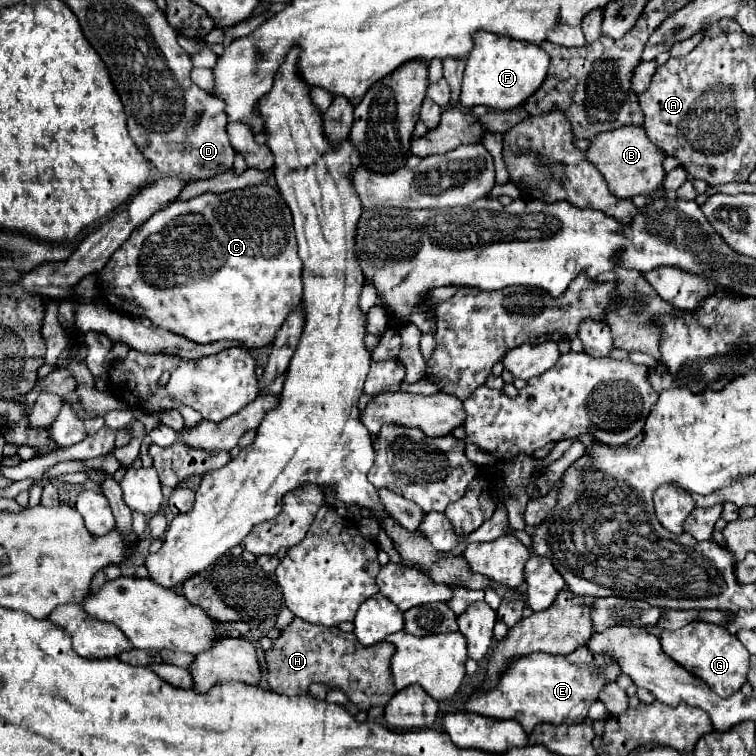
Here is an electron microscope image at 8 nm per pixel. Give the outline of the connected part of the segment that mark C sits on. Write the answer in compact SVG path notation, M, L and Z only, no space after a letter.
M253 185L253 187L233 189L233 191L225 191L225 193L203 193L203 195L189 199L189 201L175 201L169 207L157 211L153 217L149 217L145 221L145 225L141 225L139 229L135 229L131 233L129 241L125 241L111 255L111 259L107 261L103 271L99 273L99 283L101 283L105 299L113 307L119 307L121 311L127 311L129 315L135 315L135 317L147 317L157 327L163 327L163 329L173 331L177 335L183 335L185 339L189 339L193 343L215 343L215 341L223 341L223 339L237 339L241 343L247 343L247 347L251 347L251 349L259 349L259 347L267 347L273 343L275 333L279 331L279 327L283 325L287 315L301 301L301 295L303 295L301 273L303 273L303 265L301 265L301 259L297 255L293 219L291 219L291 211L289 211L287 203L283 201L277 187Z

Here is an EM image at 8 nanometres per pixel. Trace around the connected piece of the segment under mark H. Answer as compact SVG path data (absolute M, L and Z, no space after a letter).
M293 619L293 623L281 631L279 639L273 641L273 649L265 651L265 663L267 663L267 679L269 685L275 693L281 695L307 695L309 685L313 683L323 683L327 689L341 689L349 701L359 709L359 711L369 711L375 705L387 705L389 699L397 693L391 677L391 657L395 653L393 643L375 643L375 647L363 647L357 639L355 633L343 633L337 627L323 627L323 625L311 625L305 623L303 619Z

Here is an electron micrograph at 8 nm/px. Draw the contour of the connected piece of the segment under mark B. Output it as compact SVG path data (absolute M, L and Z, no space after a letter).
M625 125L615 131L599 133L597 137L591 139L591 145L585 153L587 161L593 163L601 175L605 177L609 191L617 199L631 199L635 195L651 195L659 185L663 183L665 171L663 171L663 159L665 155L651 143L641 127L635 125Z

